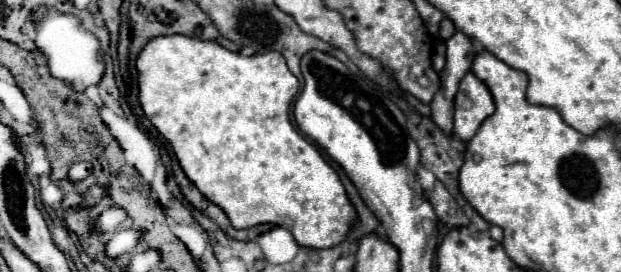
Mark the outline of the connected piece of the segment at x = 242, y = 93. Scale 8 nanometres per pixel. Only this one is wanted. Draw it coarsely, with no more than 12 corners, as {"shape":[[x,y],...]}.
{"shape":[[186,35],[144,115],[234,229],[326,249],[356,221],[288,111],[298,79]]}

